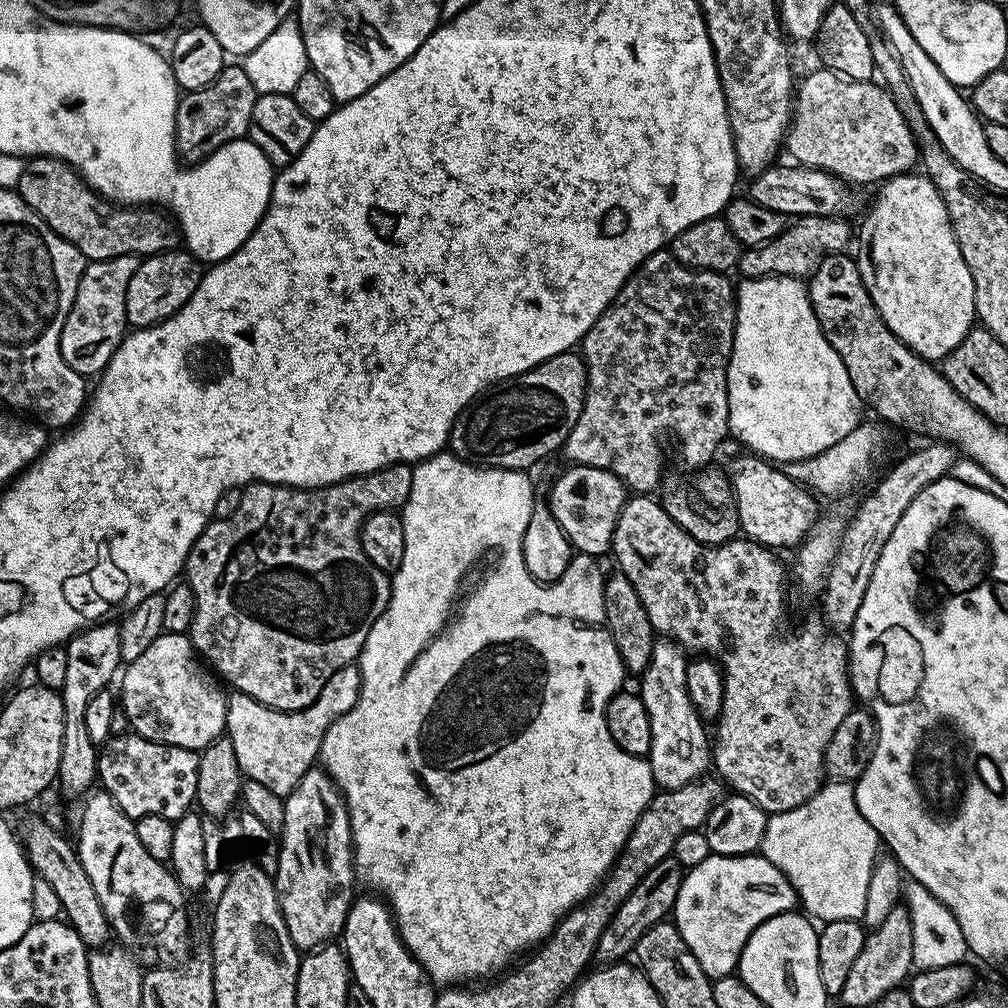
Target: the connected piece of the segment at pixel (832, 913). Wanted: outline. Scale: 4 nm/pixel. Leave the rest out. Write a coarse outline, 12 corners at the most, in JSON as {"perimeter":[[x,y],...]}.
{"perimeter":[[855,791],[767,817],[809,917],[860,920],[878,859]]}

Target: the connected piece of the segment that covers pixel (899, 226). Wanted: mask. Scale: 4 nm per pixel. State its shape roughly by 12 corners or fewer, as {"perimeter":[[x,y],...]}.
{"perimeter":[[893,176],[858,228],[862,282],[943,361],[977,323],[939,190]]}

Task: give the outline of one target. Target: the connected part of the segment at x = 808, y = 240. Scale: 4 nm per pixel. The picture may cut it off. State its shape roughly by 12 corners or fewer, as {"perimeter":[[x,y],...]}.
{"perimeter":[[798,216],[740,253],[739,275],[807,278],[854,232],[840,216]]}

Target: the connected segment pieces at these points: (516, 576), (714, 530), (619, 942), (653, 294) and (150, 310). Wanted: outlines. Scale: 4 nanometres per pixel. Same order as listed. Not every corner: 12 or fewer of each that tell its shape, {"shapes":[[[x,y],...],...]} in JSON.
{"shapes":[[[413,467],[318,757],[436,986],[503,973],[658,791],[605,573],[527,471]],[[727,471],[695,473],[676,488],[666,514],[703,544],[741,535]],[[658,862],[630,890],[595,959],[619,964],[675,909],[685,869]],[[646,257],[582,341],[562,456],[652,494],[729,439],[736,292]],[[180,246],[143,257],[126,318],[152,328],[182,310],[201,261]]]}

